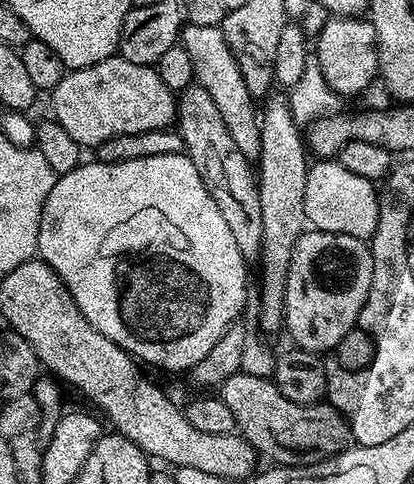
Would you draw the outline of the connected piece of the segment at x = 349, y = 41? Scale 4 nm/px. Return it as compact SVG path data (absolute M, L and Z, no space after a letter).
M363 16L328 17L325 28L321 28L318 38L314 39L313 56L319 61L321 76L325 76L325 84L329 84L329 88L337 96L361 93L371 81L373 83L376 81L379 73L375 29L370 20Z

